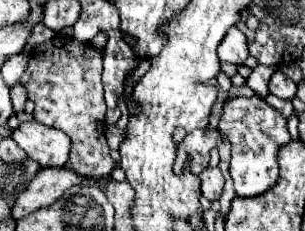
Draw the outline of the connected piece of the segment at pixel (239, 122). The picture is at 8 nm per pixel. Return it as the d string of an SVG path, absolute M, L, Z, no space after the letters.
M251 96L251 98L227 98L219 130L229 136L231 140L231 178L235 184L235 192L239 198L255 198L263 194L265 190L271 190L275 182L279 180L279 148L285 146L289 138L287 120L263 98Z

